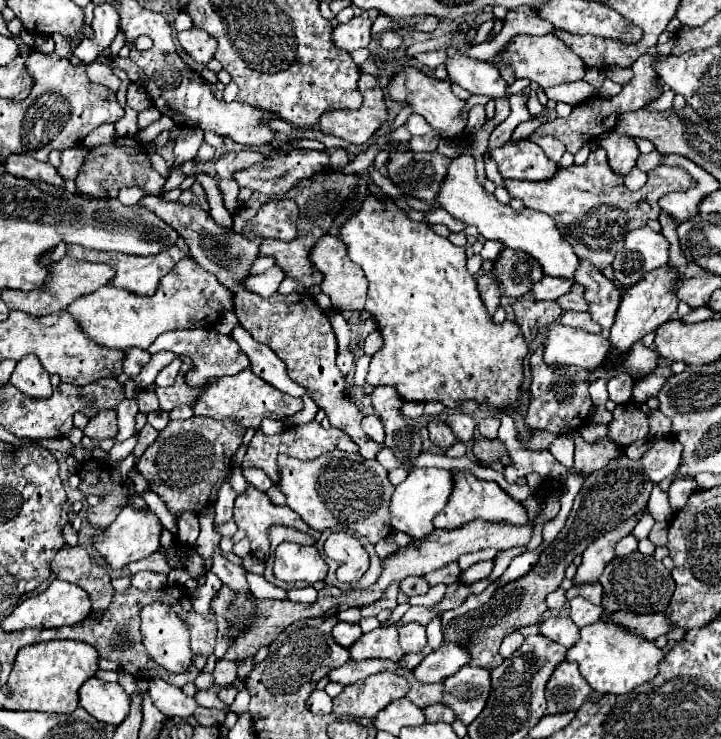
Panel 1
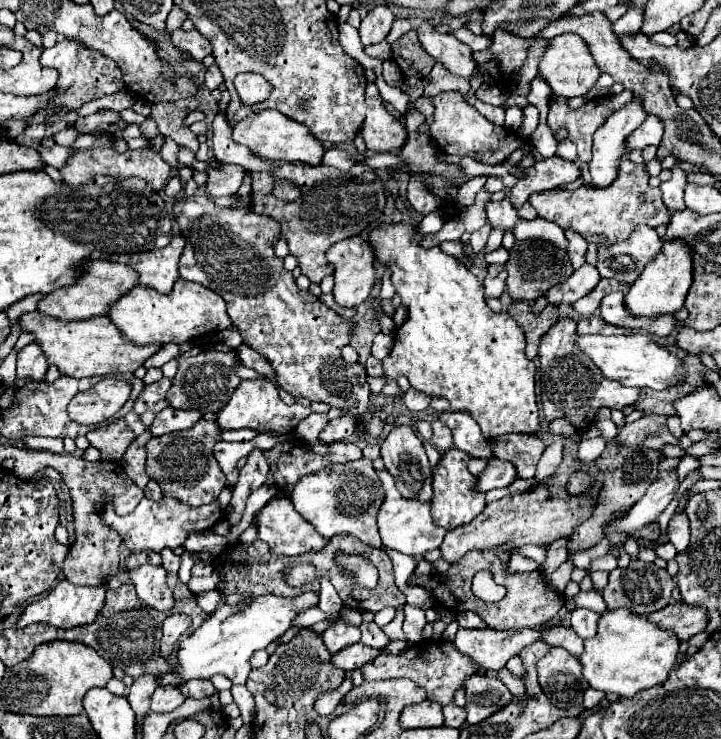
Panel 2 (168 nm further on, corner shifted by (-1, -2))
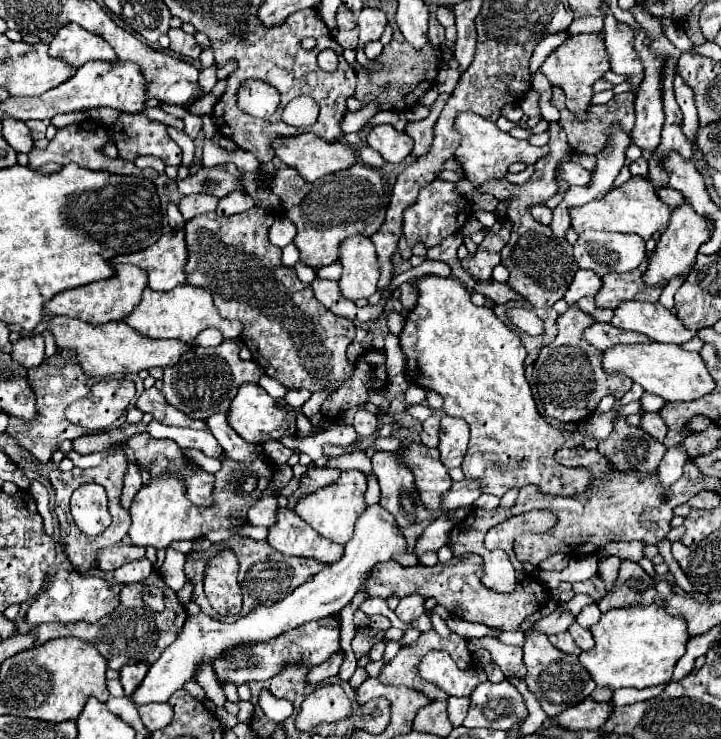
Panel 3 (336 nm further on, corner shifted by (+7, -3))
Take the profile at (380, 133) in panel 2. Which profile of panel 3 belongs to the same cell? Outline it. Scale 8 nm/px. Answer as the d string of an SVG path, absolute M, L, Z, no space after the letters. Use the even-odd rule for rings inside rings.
M375 125L369 129L367 145L381 153L385 161L399 163L411 153L413 139L407 133L393 129L391 125Z

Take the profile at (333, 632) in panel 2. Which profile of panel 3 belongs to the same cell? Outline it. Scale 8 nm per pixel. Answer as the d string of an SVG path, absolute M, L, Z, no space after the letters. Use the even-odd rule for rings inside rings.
M325 617L313 623L305 623L293 631L285 631L285 635L279 635L277 639L269 643L257 643L257 645L243 645L233 649L223 659L217 659L213 663L213 669L217 673L219 681L233 681L235 685L247 683L247 681L265 681L279 673L281 663L307 663L309 667L315 667L323 663L329 655L339 651L339 621L335 617Z

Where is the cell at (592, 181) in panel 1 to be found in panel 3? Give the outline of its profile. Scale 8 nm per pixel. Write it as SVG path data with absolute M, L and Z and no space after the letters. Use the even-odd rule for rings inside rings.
M631 177L621 187L611 189L603 199L589 201L581 207L571 207L571 227L575 233L583 233L587 229L599 229L599 231L617 231L617 233L637 233L645 241L655 233L663 233L669 225L669 207L657 197L655 187L645 177Z

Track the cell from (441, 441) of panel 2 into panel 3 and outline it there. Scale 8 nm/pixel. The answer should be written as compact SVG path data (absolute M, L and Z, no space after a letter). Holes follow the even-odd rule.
M431 415L425 423L423 423L423 431L421 431L421 441L427 447L437 447L439 443L439 415Z

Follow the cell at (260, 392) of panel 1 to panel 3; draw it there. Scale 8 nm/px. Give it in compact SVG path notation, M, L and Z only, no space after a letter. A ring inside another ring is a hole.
M245 383L241 391L237 391L237 399L233 399L227 411L229 425L237 431L237 435L241 435L249 443L265 443L269 439L279 439L283 435L295 435L297 433L295 417L297 417L295 409L287 411L285 407L275 405L275 399L257 383Z

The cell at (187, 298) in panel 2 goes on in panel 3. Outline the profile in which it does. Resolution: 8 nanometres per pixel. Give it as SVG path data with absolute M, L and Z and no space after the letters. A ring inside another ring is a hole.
M179 285L169 293L157 293L153 289L145 289L141 303L135 307L133 313L129 313L123 319L131 329L137 329L137 333L153 339L179 339L183 343L193 341L203 329L215 327L223 333L223 337L239 337L243 325L239 321L225 321L219 317L217 307L213 305L213 297L209 291L193 285Z

